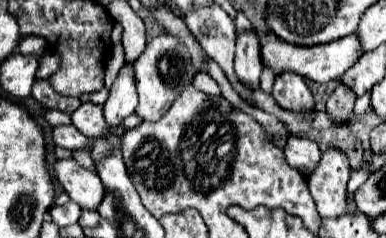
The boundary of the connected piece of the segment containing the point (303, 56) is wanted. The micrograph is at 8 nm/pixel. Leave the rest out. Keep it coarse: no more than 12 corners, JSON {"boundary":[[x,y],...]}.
{"boundary":[[260,35],[264,65],[326,83],[356,59],[358,35],[300,47]]}

